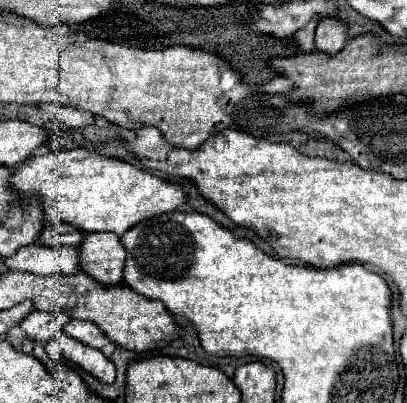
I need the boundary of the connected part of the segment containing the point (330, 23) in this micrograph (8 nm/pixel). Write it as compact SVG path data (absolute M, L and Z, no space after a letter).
M323 18L315 32L315 48L327 54L339 52L347 42L347 28L349 24L341 18Z

